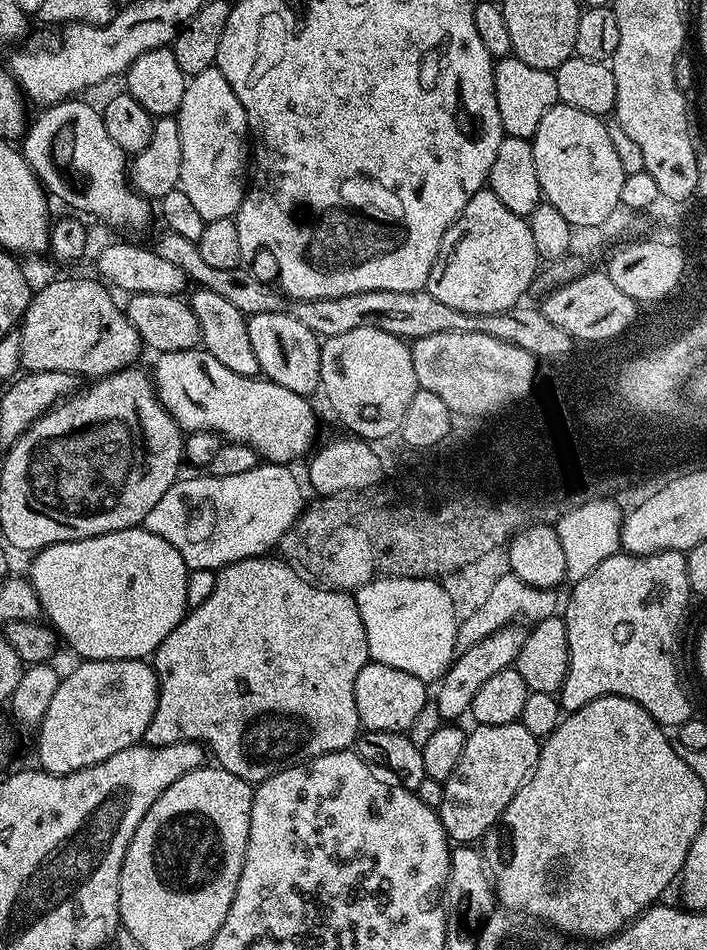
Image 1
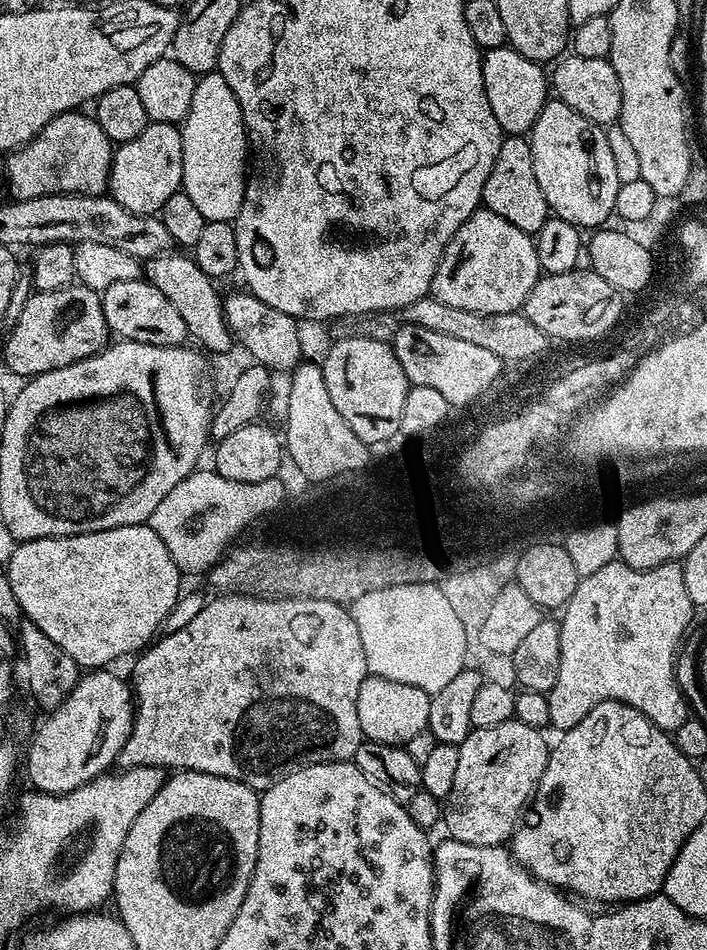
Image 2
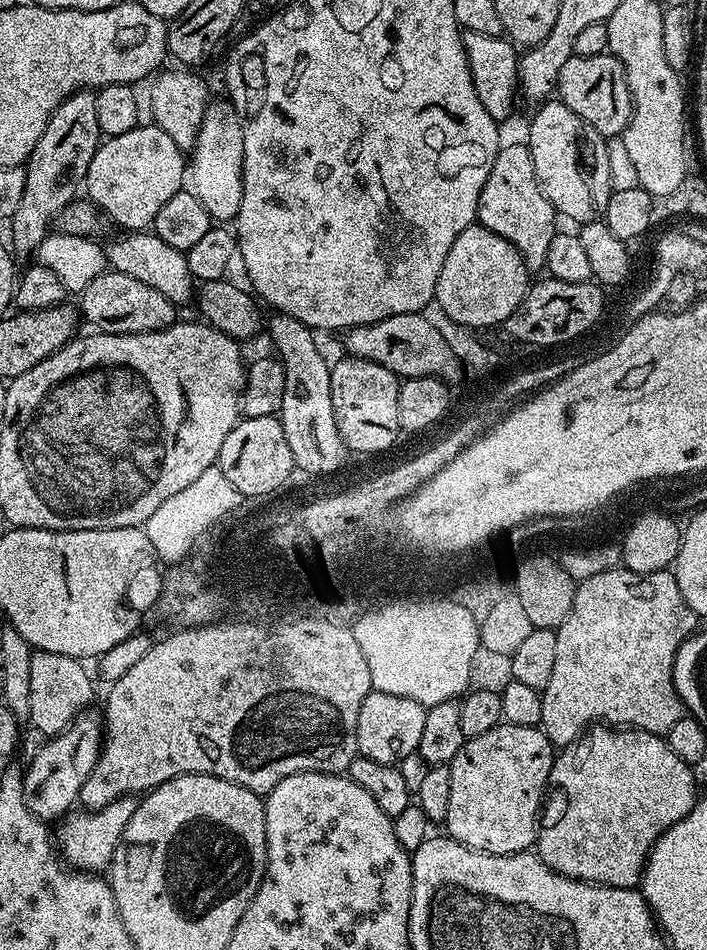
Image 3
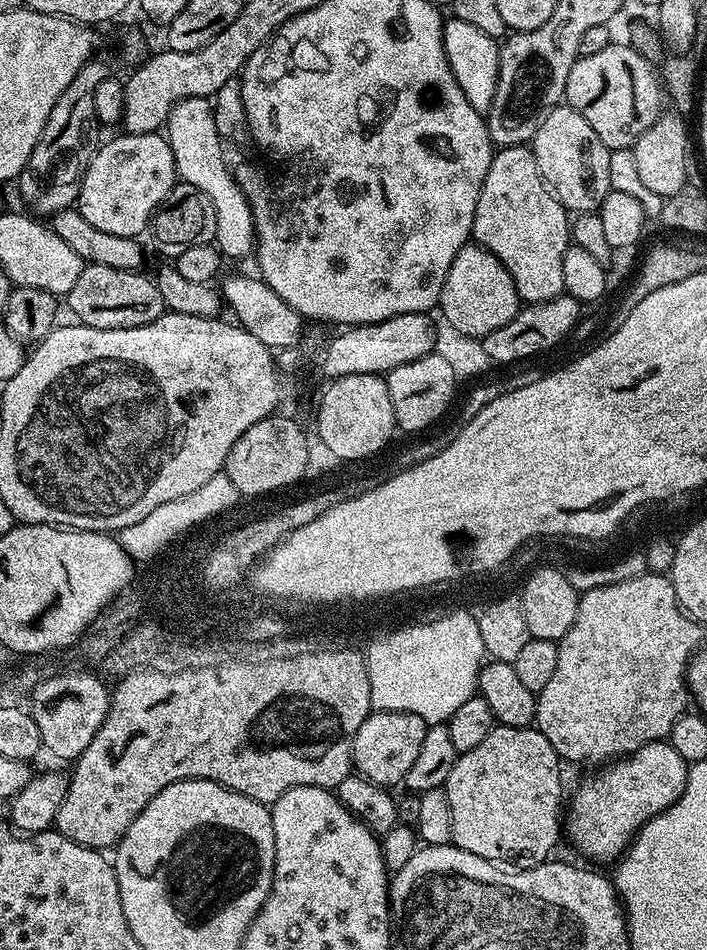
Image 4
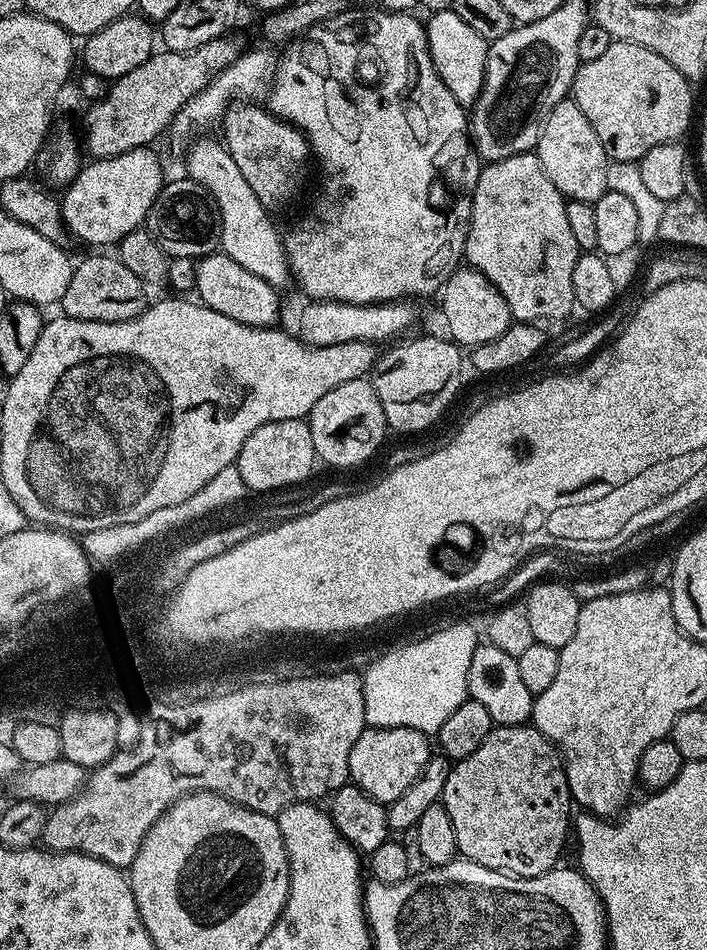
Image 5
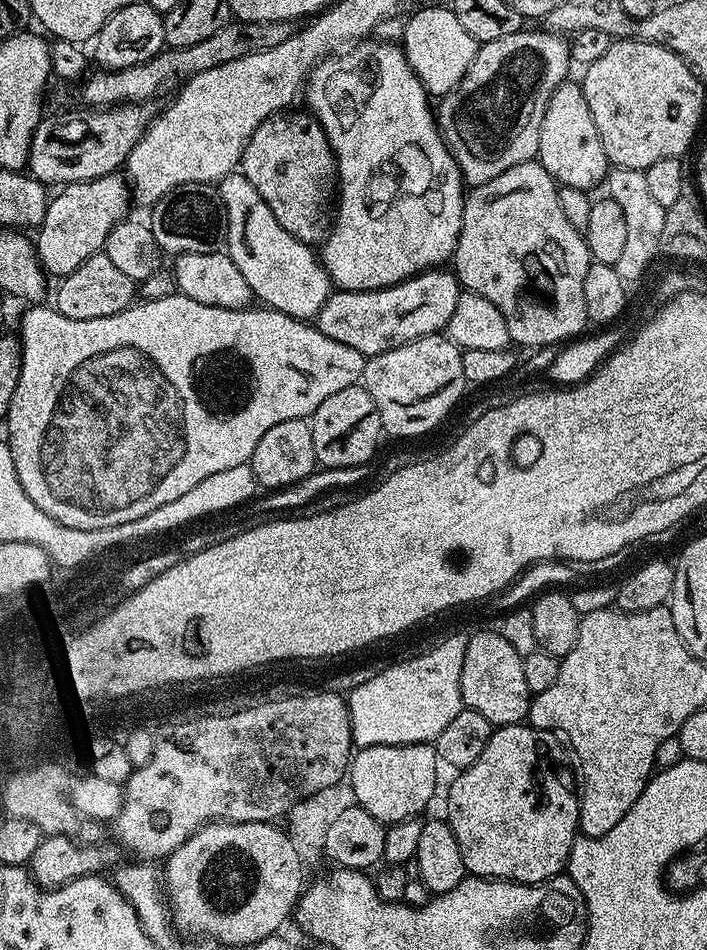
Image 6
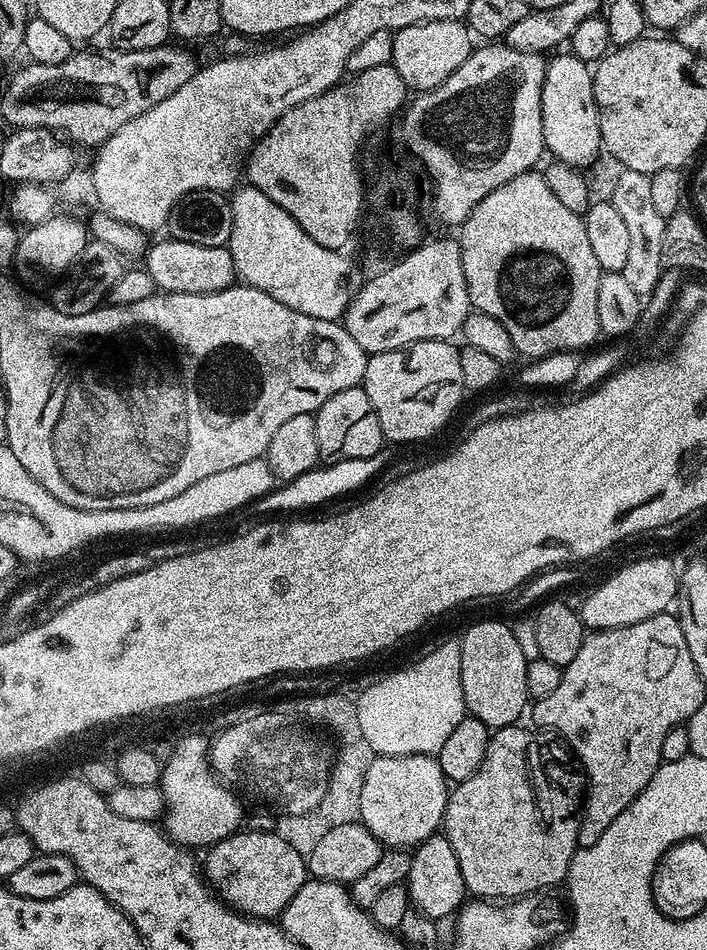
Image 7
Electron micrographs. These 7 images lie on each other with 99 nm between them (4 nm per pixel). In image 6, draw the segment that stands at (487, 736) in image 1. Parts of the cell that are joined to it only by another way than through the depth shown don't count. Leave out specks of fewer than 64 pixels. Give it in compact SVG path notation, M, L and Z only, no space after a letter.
M527 723L505 724L493 731L490 742L486 742L486 750L478 757L474 766L463 769L460 776L448 788L448 813L446 819L448 825L454 830L454 838L458 838L458 850L462 850L462 862L465 873L473 876L482 876L490 880L513 880L515 884L542 884L546 880L553 880L561 875L568 867L570 850L574 846L580 826L580 801L575 791L571 792L562 781L556 777L554 769L548 765L544 752L540 749L541 733Z

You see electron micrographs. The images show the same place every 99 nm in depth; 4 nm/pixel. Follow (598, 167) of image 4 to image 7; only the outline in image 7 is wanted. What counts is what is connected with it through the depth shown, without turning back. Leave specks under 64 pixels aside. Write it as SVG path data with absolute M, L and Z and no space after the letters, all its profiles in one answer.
M565 54L565 56L553 55L544 65L544 85L542 86L542 130L544 131L544 146L549 153L553 152L555 159L561 164L569 164L581 170L587 169L587 164L592 164L596 160L596 155L601 155L602 145L600 142L600 111L594 102L594 86L592 85L593 69L587 64L583 64L577 56Z

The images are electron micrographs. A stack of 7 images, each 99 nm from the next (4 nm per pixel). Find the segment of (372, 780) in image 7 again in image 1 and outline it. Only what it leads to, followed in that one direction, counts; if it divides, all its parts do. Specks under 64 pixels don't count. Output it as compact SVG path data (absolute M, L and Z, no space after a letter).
M369 659L362 670L358 670L358 678L354 678L354 702L358 706L358 718L365 729L407 733L422 708L430 703L430 688L425 681L414 678L414 674L398 670L398 666L386 666L382 662Z

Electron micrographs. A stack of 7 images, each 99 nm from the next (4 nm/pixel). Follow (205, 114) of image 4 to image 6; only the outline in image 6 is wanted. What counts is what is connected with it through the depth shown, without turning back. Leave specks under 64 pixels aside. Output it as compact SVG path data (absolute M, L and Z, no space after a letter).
M237 170L219 181L220 197L228 215L226 255L242 270L246 286L261 305L278 310L296 320L311 321L326 298L331 296L334 285L319 255L294 234L290 234L274 216L274 210L266 206L262 194L250 186L243 171Z

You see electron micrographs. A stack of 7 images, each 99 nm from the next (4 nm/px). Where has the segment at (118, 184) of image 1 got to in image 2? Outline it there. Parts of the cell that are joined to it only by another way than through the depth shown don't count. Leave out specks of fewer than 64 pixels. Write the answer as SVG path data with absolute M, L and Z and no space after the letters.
M73 110L63 112L54 117L50 122L46 122L46 126L41 132L31 140L29 144L25 144L22 148L17 148L15 152L7 157L8 160L8 192L13 201L17 200L33 200L39 196L50 196L57 192L77 192L78 194L86 194L87 196L103 196L108 192L108 175L112 169L112 154L114 145L111 140L106 138L106 134L102 130L102 126L98 126L98 122L91 115L83 116L83 111Z

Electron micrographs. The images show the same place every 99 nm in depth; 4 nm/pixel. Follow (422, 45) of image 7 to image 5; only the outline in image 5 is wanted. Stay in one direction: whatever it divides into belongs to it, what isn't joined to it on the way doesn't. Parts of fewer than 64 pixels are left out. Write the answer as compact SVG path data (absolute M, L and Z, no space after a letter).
M451 7L433 12L426 20L424 33L428 39L430 58L434 62L434 70L438 70L438 78L446 82L446 90L454 94L454 98L465 110L471 109L482 90L482 82L486 74L486 58L489 41L477 34Z

